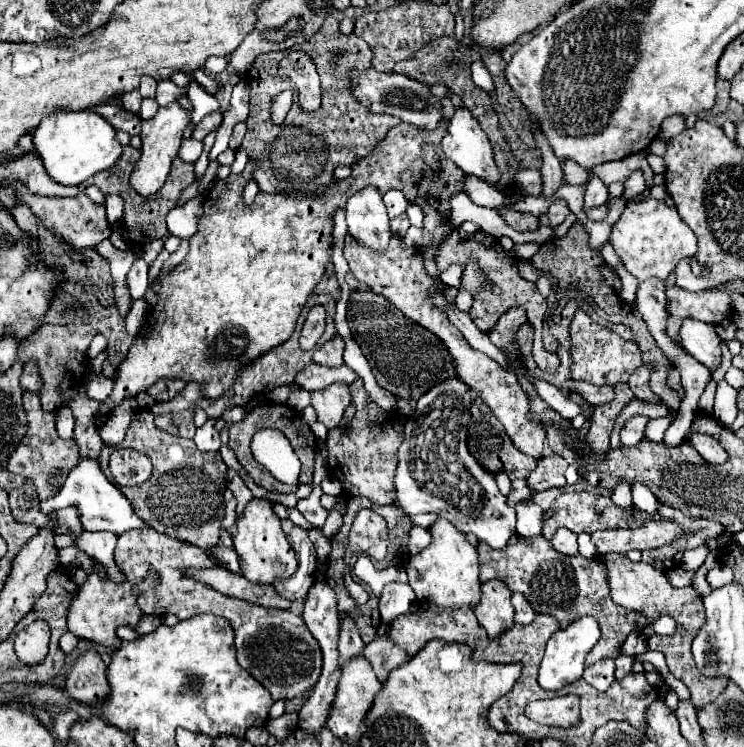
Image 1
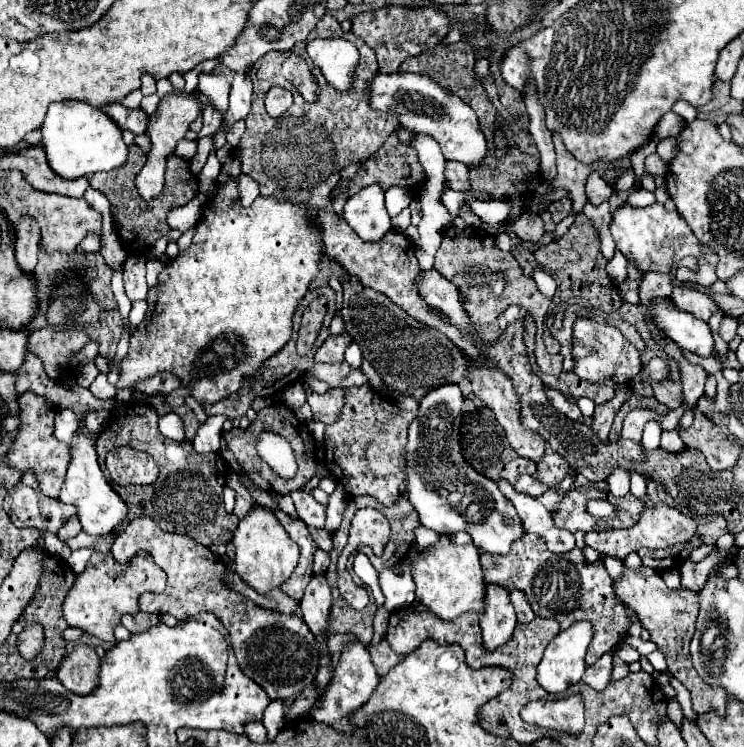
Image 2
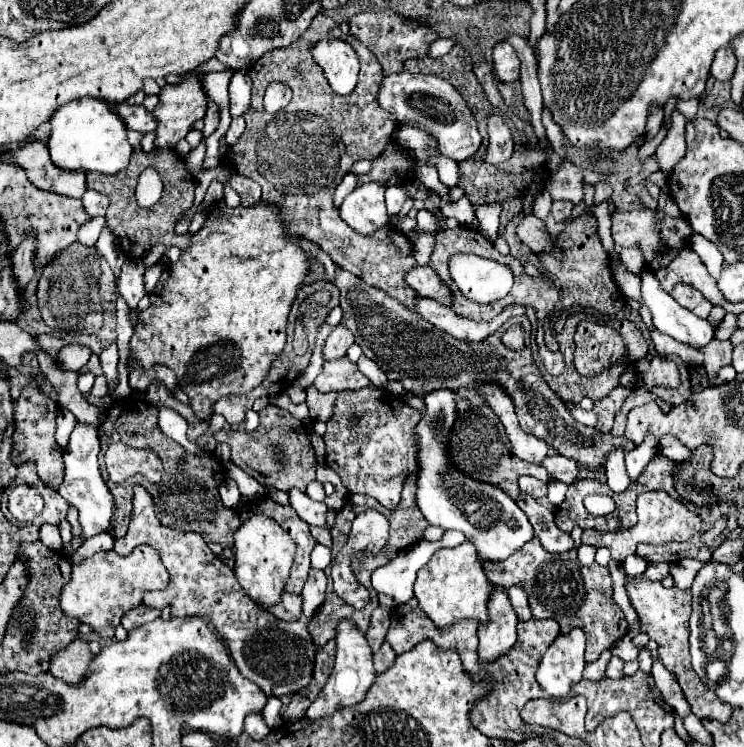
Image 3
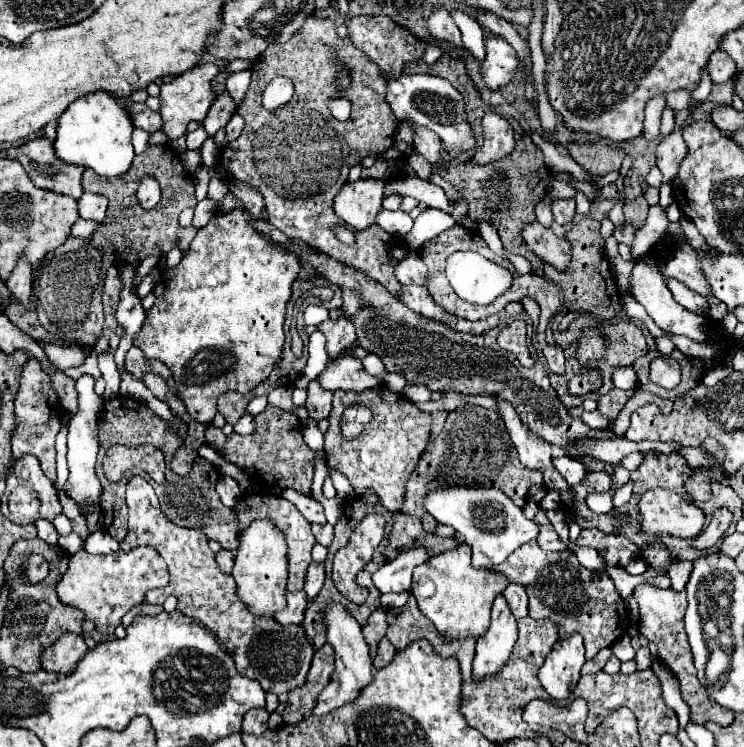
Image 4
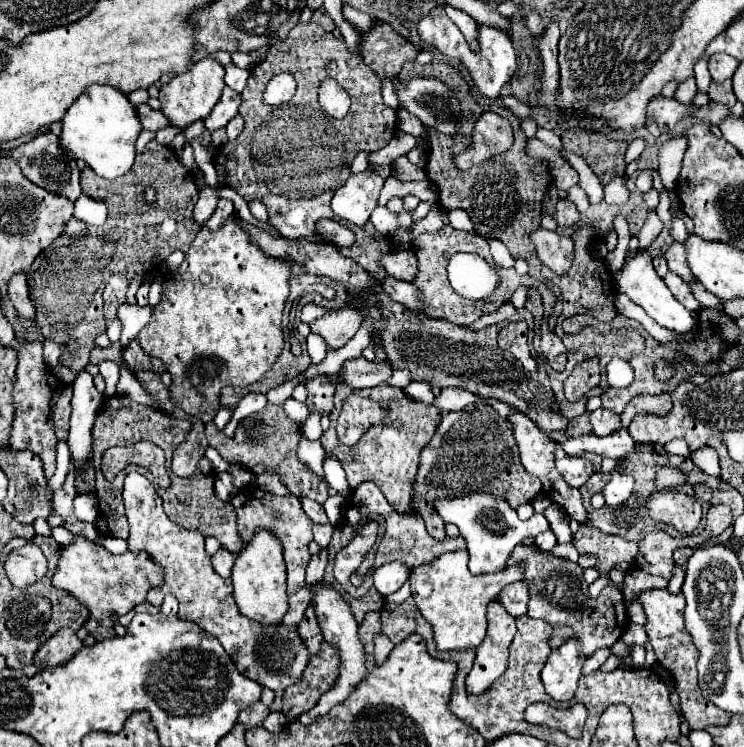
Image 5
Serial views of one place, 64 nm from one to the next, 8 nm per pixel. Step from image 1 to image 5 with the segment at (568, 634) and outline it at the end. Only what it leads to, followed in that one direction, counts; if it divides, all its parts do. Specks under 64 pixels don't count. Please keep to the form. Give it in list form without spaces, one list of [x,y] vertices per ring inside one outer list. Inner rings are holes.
[[[576,638],[566,640],[560,648],[550,652],[540,672],[540,678],[542,678],[546,692],[554,700],[566,702],[574,696],[578,688],[578,678],[580,678],[584,658],[586,656],[582,654],[582,646]]]

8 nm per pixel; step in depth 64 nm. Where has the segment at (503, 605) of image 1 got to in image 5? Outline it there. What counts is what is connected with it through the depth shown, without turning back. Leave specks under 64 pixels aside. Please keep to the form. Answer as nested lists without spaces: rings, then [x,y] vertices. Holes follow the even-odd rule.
[[[500,602],[488,606],[488,632],[476,648],[474,668],[466,678],[470,694],[486,692],[508,666],[508,648],[516,634],[516,620],[504,610]]]

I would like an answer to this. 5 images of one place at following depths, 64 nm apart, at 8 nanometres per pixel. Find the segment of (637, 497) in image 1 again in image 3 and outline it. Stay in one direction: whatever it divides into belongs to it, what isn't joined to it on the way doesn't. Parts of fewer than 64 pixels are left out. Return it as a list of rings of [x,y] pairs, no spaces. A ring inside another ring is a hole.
[[[648,434],[636,450],[626,454],[626,468],[628,468],[628,476],[632,482],[638,482],[642,470],[656,454],[658,454],[658,440],[652,434]]]

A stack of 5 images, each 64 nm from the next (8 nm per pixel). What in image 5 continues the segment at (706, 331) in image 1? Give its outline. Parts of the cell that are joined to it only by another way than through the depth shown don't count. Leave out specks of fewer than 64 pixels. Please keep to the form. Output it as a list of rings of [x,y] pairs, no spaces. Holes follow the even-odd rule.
[[[638,250],[638,252],[630,254],[630,256],[626,258],[624,268],[614,274],[614,282],[616,282],[616,290],[618,290],[620,294],[630,296],[630,298],[632,298],[638,306],[642,306],[642,308],[646,310],[646,314],[652,316],[660,326],[664,326],[664,328],[668,328],[668,330],[674,330],[674,332],[678,332],[678,334],[684,334],[684,332],[696,334],[696,330],[698,330],[698,314],[686,310],[686,308],[672,296],[672,292],[666,288],[664,280],[656,274],[656,270],[654,270],[654,266],[652,266],[652,256],[650,256],[646,250],[642,250],[642,252]]]

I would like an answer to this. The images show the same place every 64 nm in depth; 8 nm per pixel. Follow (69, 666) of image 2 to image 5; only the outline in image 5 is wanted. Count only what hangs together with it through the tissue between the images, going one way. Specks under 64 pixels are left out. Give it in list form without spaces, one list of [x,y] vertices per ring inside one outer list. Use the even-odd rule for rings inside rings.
[[[58,630],[46,644],[40,646],[38,654],[34,656],[34,664],[38,668],[52,668],[66,664],[74,658],[74,654],[82,648],[82,640],[76,636],[74,630]]]

